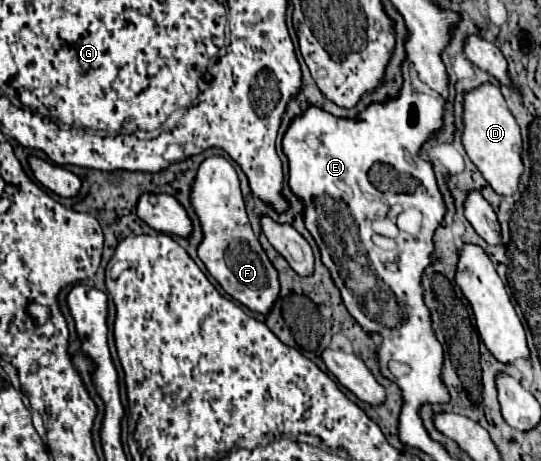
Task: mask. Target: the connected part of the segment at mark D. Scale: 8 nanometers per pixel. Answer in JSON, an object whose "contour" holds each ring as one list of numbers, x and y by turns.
{"contour":[[484,82,478,88,464,94,464,130,462,130,462,144,468,152,468,158,474,162,474,166,482,172,482,176,488,180,488,184,498,194,512,194,518,186,518,178,522,174,522,138,520,128,510,114,504,96,500,94,500,88]]}

